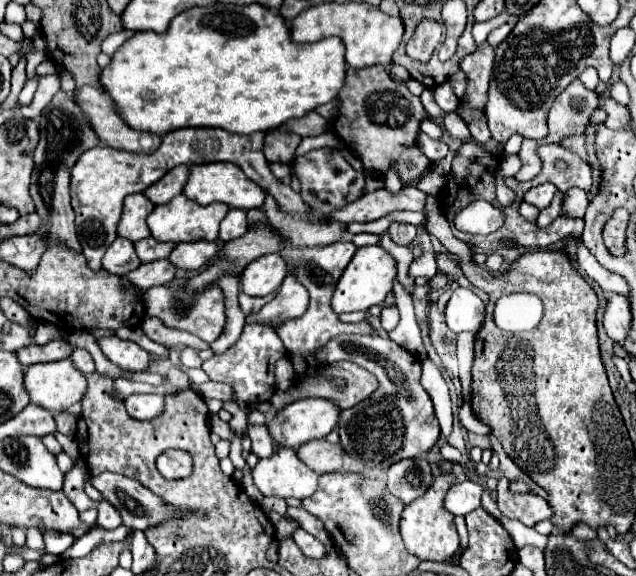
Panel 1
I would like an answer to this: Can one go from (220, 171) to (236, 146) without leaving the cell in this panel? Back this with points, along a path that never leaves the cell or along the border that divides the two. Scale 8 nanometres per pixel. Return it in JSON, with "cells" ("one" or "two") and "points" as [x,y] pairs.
{"cells":"two","points":[[190,167],[223,161],[237,164],[249,179],[255,180],[262,188],[265,188],[269,195]]}

